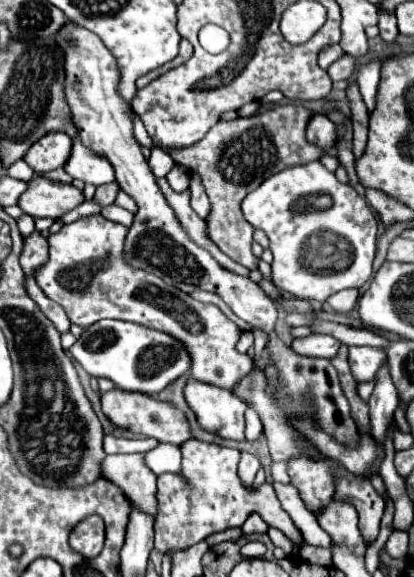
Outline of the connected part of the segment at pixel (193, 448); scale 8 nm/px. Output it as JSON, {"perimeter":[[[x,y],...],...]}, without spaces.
{"perimeter":[[[188,439],[180,445],[182,449],[182,475],[162,473],[158,477],[158,517],[154,523],[156,541],[154,547],[160,553],[180,551],[204,541],[208,535],[240,527],[250,513],[258,513],[270,527],[280,529],[288,535],[290,541],[302,545],[302,533],[290,519],[290,515],[282,509],[272,485],[264,483],[260,489],[252,491],[242,485],[238,477],[238,461],[240,451],[202,443],[196,439]]]}

